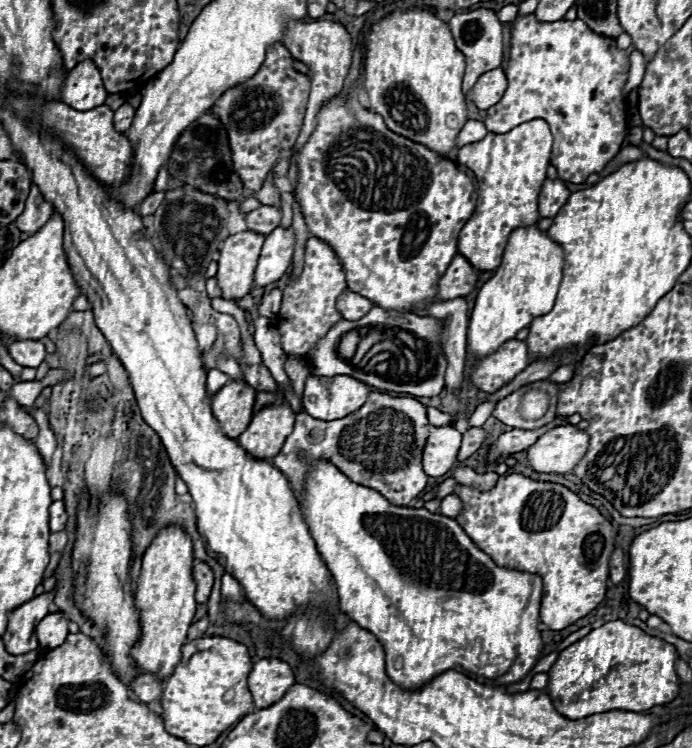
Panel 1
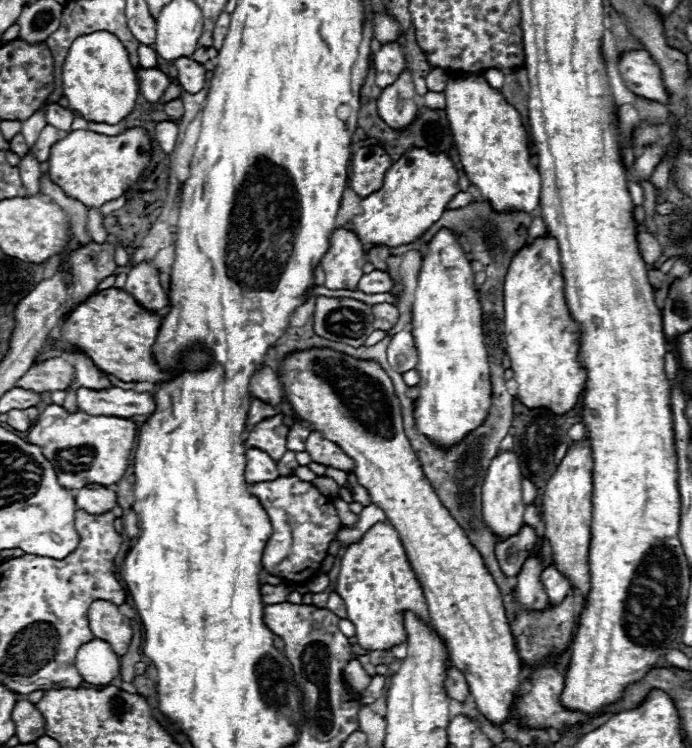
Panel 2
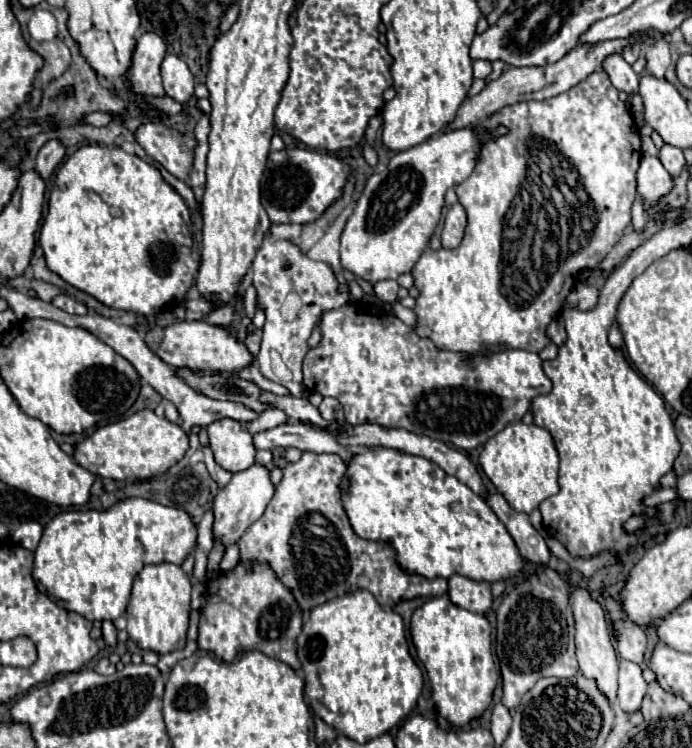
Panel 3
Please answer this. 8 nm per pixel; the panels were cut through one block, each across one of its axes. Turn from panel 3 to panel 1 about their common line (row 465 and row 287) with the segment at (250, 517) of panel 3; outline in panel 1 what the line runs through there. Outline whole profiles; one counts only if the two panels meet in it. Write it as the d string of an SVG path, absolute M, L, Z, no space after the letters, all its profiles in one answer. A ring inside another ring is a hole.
M276 228L266 236L266 242L262 246L260 262L256 268L254 288L262 288L266 284L276 282L286 274L286 270L292 264L294 256L294 244L296 236L292 228Z

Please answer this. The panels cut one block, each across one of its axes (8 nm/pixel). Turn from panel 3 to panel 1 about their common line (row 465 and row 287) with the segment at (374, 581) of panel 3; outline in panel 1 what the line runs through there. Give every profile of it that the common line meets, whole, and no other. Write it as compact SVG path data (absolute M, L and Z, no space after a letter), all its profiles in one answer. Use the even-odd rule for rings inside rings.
M308 238L304 252L304 270L296 282L284 288L280 320L276 320L286 354L306 356L312 348L312 342L316 342L316 338L320 338L320 334L324 334L324 330L328 330L332 322L338 322L342 318L342 314L336 310L336 298L344 288L346 274L336 252L320 238Z

